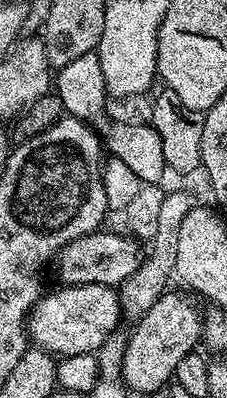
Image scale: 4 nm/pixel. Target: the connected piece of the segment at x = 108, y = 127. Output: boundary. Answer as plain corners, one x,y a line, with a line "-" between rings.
92,52
85,56
77,56
70,64
58,67
53,78
53,94
59,97
59,102
64,106
66,113
72,118
77,118
87,123
100,139
105,143
108,155
125,160
129,168
140,183
159,184
164,180
163,174
168,173
165,164
165,152
161,152
161,136
149,124
143,126
139,122
114,122
107,115
107,101
109,95
105,76
101,76
101,60
98,53

